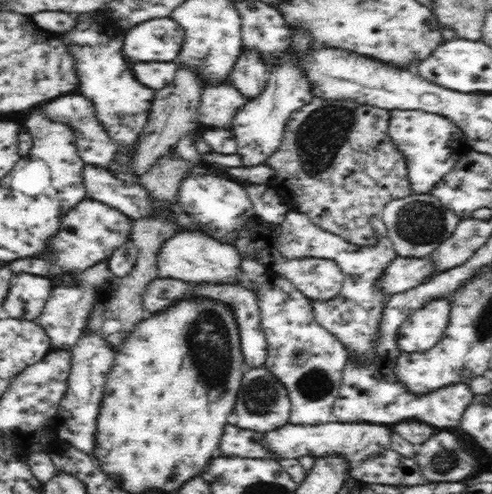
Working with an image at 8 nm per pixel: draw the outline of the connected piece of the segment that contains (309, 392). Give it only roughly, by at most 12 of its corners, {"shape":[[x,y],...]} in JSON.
{"shape":[[269,272],[257,296],[264,367],[289,422],[338,422],[350,357],[312,302]]}

